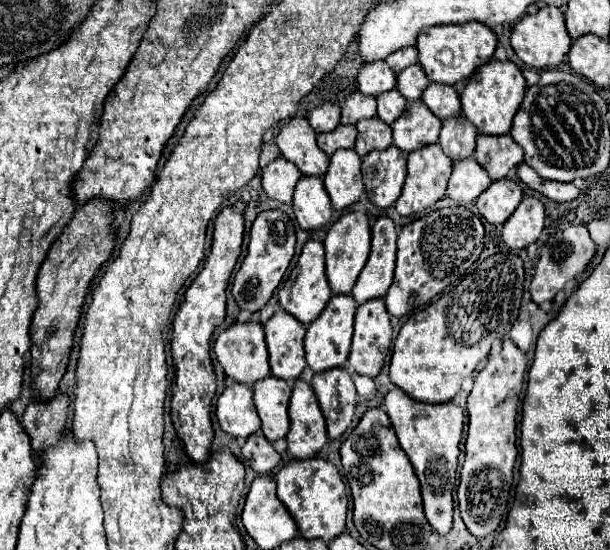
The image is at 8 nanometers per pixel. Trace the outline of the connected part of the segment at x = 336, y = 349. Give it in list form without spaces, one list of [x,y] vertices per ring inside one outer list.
[[[334,295],[328,301],[326,309],[320,313],[320,317],[310,323],[306,337],[304,337],[304,349],[306,349],[306,361],[314,373],[320,373],[320,371],[326,371],[332,367],[340,367],[348,361],[356,307],[358,305],[352,295]]]

